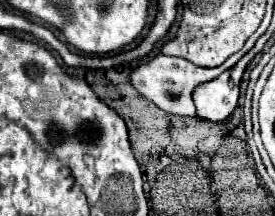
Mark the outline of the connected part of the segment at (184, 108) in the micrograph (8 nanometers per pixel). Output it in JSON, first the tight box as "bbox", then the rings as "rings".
{"bbox":[131,38,255,116],"rings":[[[249,38],[245,42],[245,46],[235,52],[233,56],[229,56],[221,66],[217,68],[201,68],[201,66],[195,66],[191,64],[189,60],[183,60],[183,58],[173,58],[173,56],[165,56],[165,54],[157,54],[153,60],[149,60],[147,64],[141,64],[137,66],[133,72],[131,72],[131,84],[135,86],[135,90],[139,94],[143,94],[147,100],[151,100],[157,108],[165,110],[167,114],[175,114],[175,116],[195,116],[195,104],[191,100],[191,94],[193,90],[203,84],[203,82],[209,82],[213,78],[217,78],[221,72],[229,70],[231,66],[237,64],[237,60],[251,50],[251,46],[255,44],[255,38]]]}

